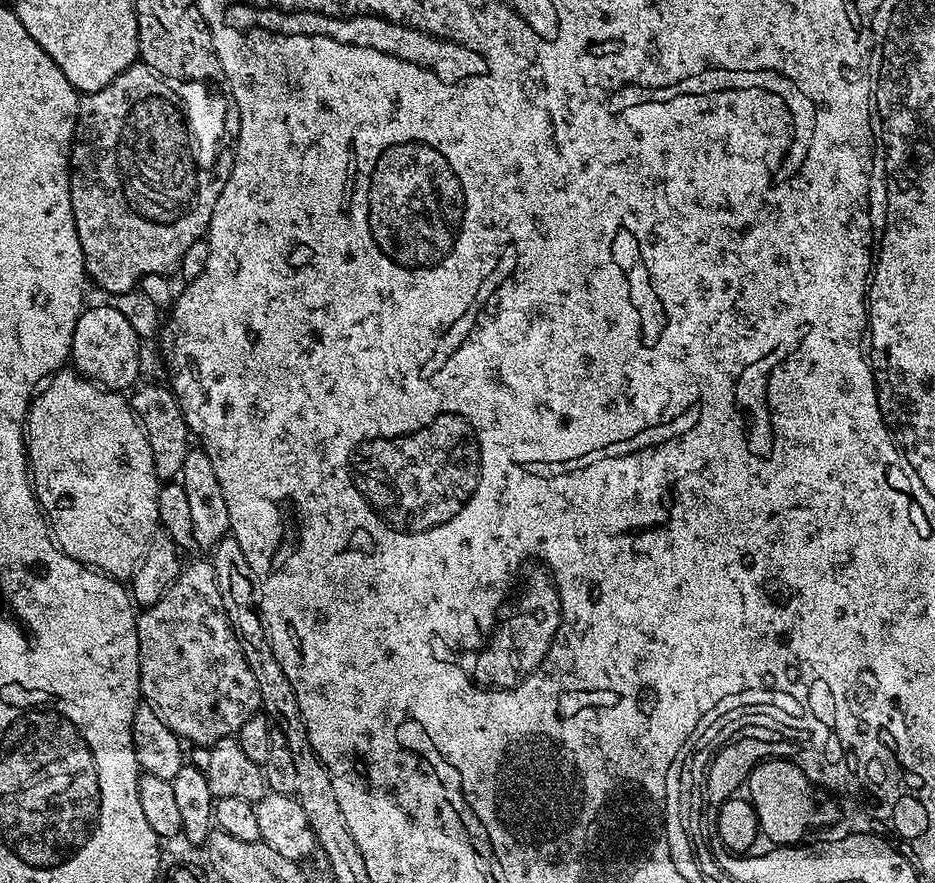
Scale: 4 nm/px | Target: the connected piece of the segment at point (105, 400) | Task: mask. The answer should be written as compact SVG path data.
M61 370L55 373L47 381L43 391L33 399L32 407L28 410L28 419L26 421L26 451L28 454L30 479L34 485L37 501L50 525L50 532L54 537L56 547L63 550L70 558L87 564L89 568L95 568L97 572L103 572L104 575L111 576L113 580L124 582L136 573L136 568L144 561L144 555L150 546L152 536L158 531L158 525L160 523L158 494L160 493L162 482L156 476L154 454L150 450L150 442L146 438L144 428L139 420L137 420L131 403L125 397L123 400L120 396L123 395L119 391L109 390L93 382L91 379L85 378L75 370Z

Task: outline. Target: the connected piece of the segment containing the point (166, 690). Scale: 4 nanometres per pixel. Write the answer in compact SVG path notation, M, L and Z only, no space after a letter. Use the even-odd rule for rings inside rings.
M211 563L192 564L189 568L187 565L166 594L137 615L136 629L139 695L156 709L181 741L193 740L210 746L227 736L236 736L242 722L261 711L258 682L254 682L254 674L242 654L240 638L228 620Z

